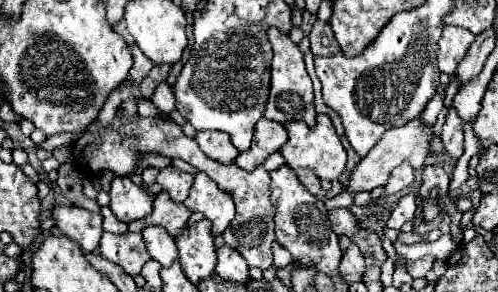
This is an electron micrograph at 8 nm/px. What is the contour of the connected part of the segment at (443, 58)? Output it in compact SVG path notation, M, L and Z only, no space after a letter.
M445 26L443 36L439 38L439 52L437 52L437 68L449 76L455 74L457 64L467 54L471 42L475 40L469 30L461 26Z

